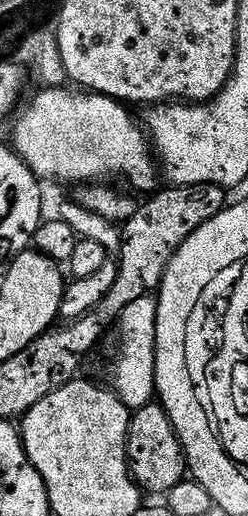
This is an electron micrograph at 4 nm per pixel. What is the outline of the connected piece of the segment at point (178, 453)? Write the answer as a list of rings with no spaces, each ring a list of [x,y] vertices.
[[[158,401],[146,402],[141,408],[130,411],[127,419],[127,467],[140,491],[155,494],[151,496],[166,495],[168,490],[184,481],[183,449],[169,416],[165,416]]]

